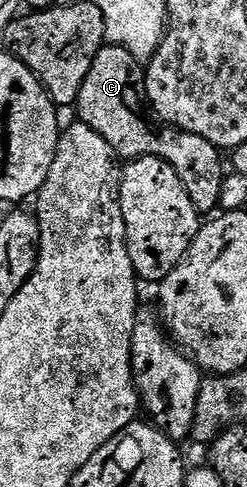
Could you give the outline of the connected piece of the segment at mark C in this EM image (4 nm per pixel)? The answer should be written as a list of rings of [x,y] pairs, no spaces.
[[[109,44],[95,54],[91,74],[83,81],[83,90],[75,105],[76,119],[91,126],[95,134],[103,134],[122,161],[138,160],[144,156],[167,162],[179,174],[179,182],[187,190],[191,202],[202,214],[218,211],[227,168],[221,165],[222,149],[194,132],[185,132],[171,124],[163,124],[153,115],[145,98],[145,73],[142,65],[127,50]]]

